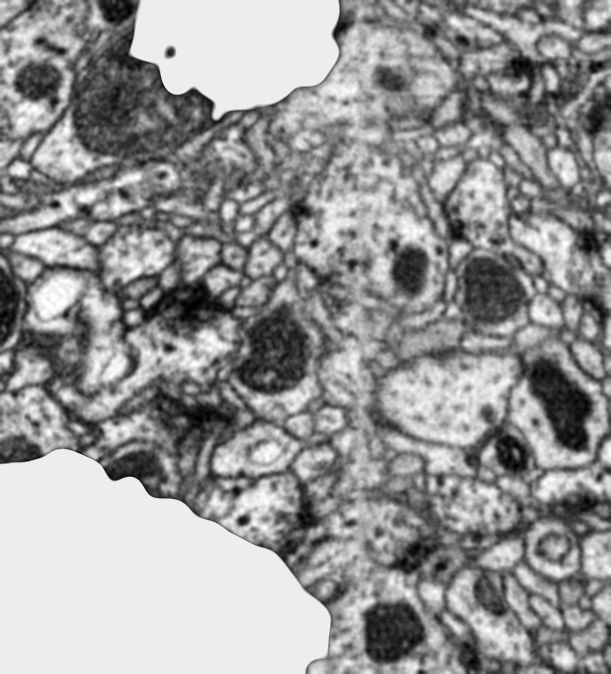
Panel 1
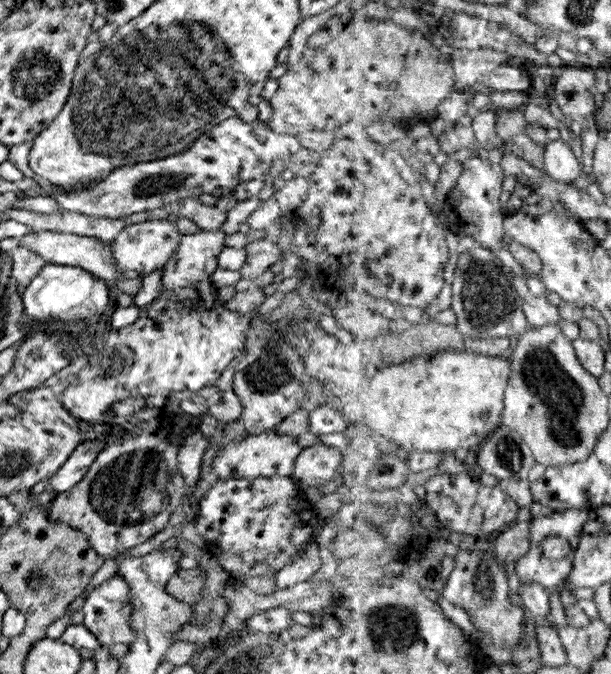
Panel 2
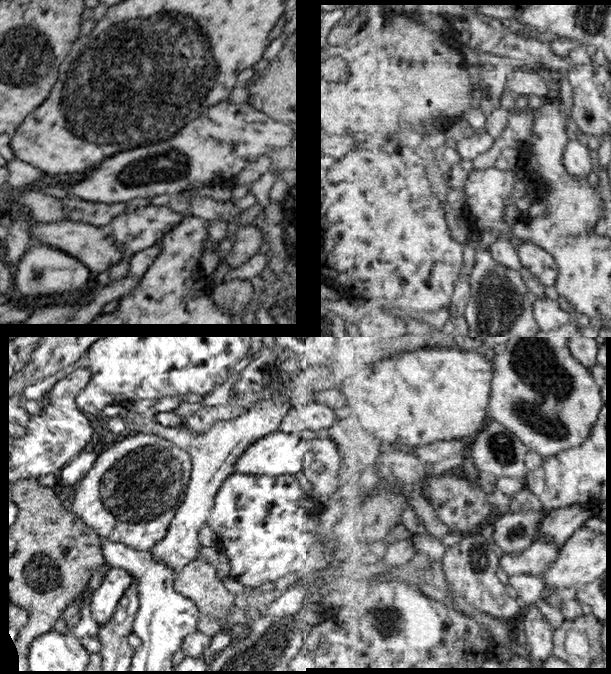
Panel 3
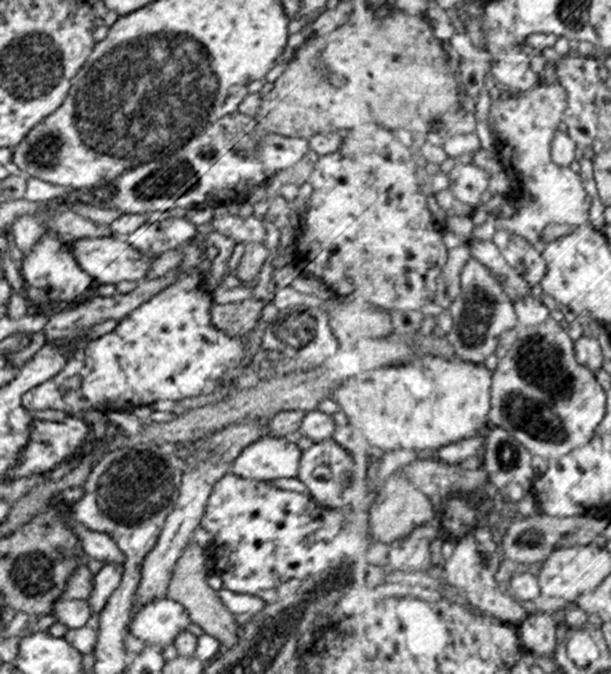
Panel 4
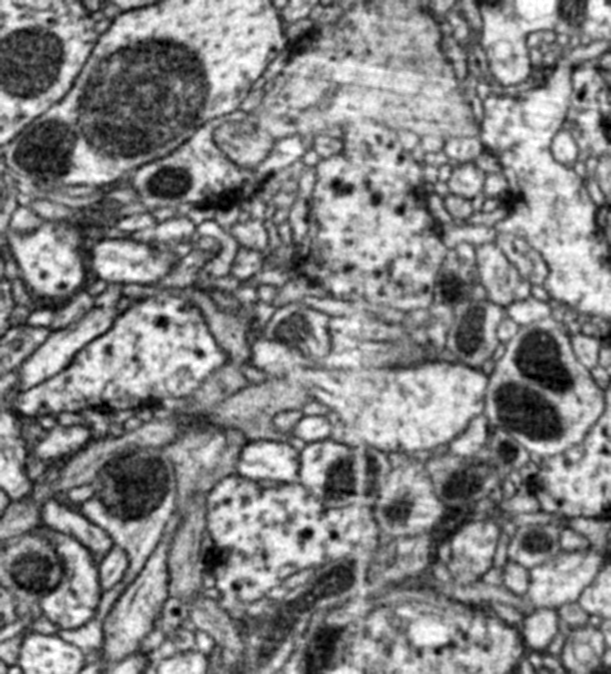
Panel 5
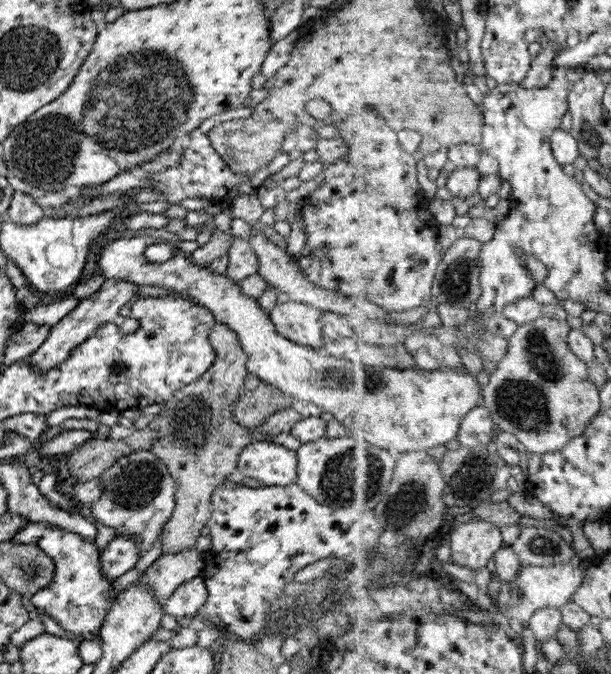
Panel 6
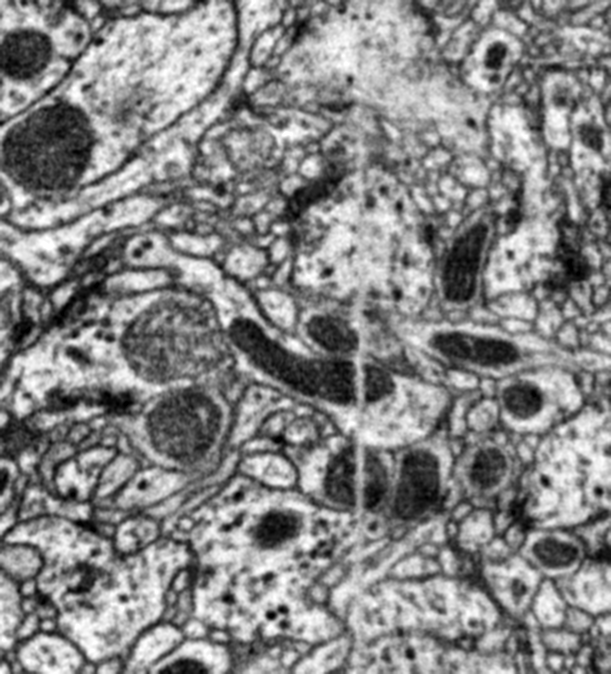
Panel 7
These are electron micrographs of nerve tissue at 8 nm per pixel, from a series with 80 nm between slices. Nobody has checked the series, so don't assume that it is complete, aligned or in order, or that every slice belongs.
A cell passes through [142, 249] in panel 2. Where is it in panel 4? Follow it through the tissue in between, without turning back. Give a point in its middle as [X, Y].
[153, 239]

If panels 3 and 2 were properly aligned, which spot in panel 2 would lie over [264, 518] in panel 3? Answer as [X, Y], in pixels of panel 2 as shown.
[256, 521]

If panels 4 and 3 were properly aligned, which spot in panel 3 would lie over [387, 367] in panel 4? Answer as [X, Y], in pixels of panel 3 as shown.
[381, 361]

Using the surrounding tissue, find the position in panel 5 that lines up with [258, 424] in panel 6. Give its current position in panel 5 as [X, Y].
[258, 424]

